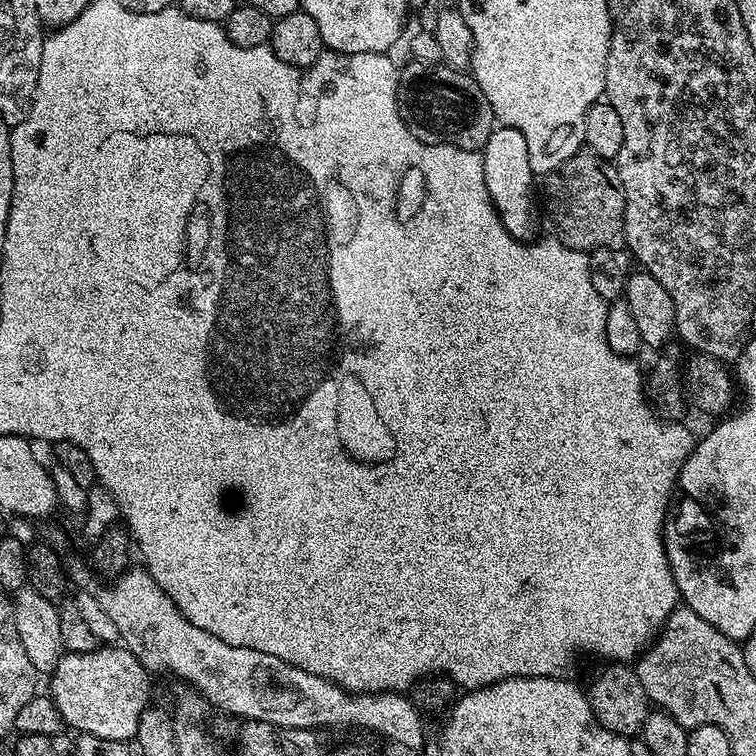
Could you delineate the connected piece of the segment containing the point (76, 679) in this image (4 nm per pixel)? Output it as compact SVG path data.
M98 646L93 652L65 652L61 656L56 669L50 674L52 689L50 695L58 706L60 716L70 729L76 728L77 733L94 734L98 738L110 738L132 742L136 739L138 718L150 706L148 695L152 688L148 685L150 673L134 653L123 646Z

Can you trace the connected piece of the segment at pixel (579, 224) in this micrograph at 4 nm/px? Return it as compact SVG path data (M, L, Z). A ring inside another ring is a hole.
M587 150L574 153L562 166L547 173L542 184L542 208L548 211L548 220L556 227L555 235L561 244L582 253L590 253L595 248L619 249L624 244L624 192L620 189L620 179L613 161L604 160L598 154Z

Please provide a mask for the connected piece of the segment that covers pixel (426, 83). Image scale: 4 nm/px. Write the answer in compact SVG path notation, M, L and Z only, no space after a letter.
M412 60L405 68L403 65L396 101L410 134L425 144L449 144L467 152L480 152L498 124L490 102L486 102L486 94L482 94L475 78L468 72L449 68L443 62L423 64L421 60Z

